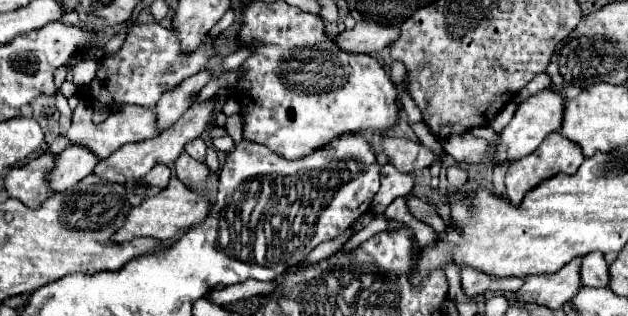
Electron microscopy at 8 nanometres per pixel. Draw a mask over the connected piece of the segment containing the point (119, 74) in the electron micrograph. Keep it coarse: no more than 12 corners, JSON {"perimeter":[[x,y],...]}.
{"perimeter":[[137,23],[103,57],[96,87],[110,109],[155,107],[217,55],[183,51],[175,31]]}

